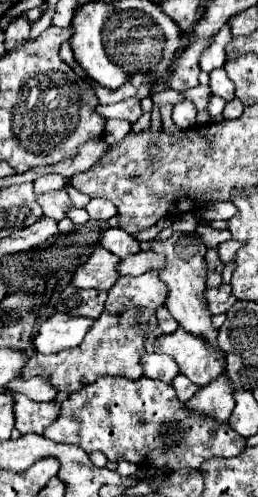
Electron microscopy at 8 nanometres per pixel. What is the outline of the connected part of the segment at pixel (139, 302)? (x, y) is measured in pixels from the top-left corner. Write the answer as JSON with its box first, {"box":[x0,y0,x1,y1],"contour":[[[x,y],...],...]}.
{"box":[21,270,165,394],"contour":[[[149,270],[141,276],[119,276],[117,282],[109,288],[103,314],[93,322],[81,344],[77,348],[67,348],[55,354],[35,352],[25,364],[21,376],[47,376],[59,392],[69,394],[87,384],[93,384],[99,376],[123,376],[129,380],[141,378],[143,368],[139,366],[139,360],[145,354],[145,338],[157,328],[155,312],[163,304],[165,284],[157,278],[157,270]]]}

